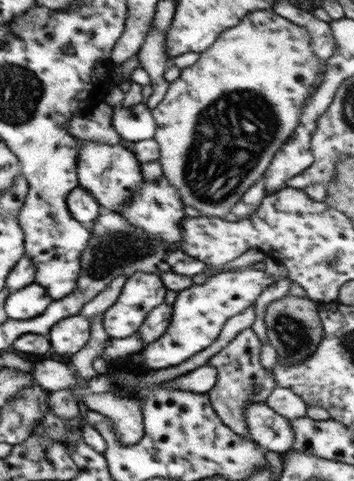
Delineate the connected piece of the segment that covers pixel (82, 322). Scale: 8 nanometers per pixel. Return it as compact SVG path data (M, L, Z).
M83 314L59 320L49 330L50 344L60 356L74 356L90 336L90 318Z

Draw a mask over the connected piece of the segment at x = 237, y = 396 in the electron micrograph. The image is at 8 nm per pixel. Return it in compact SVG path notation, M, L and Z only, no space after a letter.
M245 328L226 348L209 359L210 366L214 366L218 372L216 385L208 392L211 405L223 424L226 424L232 432L246 438L250 438L244 418L246 405L252 402L265 403L270 393L278 388L274 375L260 362L260 346L261 342L256 333L251 328Z

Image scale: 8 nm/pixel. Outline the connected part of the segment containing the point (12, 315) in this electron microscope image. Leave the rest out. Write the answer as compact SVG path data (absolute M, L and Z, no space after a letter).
M32 283L10 293L6 299L4 310L8 319L24 320L34 318L44 312L52 301L43 286Z

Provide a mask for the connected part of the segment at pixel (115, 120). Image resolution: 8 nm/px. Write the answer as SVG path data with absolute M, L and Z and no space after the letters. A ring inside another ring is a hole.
M144 103L133 107L117 105L113 107L112 126L124 143L133 144L141 140L152 139L155 135L155 120L151 109Z

